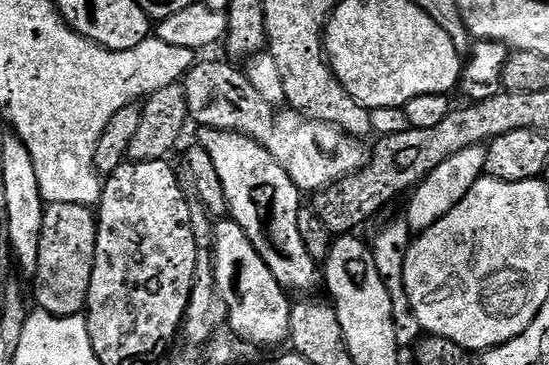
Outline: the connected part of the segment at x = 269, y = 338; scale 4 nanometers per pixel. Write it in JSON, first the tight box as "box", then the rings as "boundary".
{"box":[211,220,291,346],"boundary":[[[232,220],[221,223],[218,221],[213,227],[211,251],[213,256],[213,282],[217,285],[217,294],[225,304],[227,326],[234,330],[232,333],[242,343],[244,343],[243,341],[250,342],[253,346],[277,346],[281,341],[284,343],[289,336],[291,298],[279,284],[279,280],[275,280],[275,276],[271,276],[271,268],[267,268],[267,264],[263,264],[263,256],[259,256],[259,252],[255,252],[255,248],[251,244],[251,240],[247,240],[247,232],[243,232],[243,228],[239,228],[239,224]]]}

